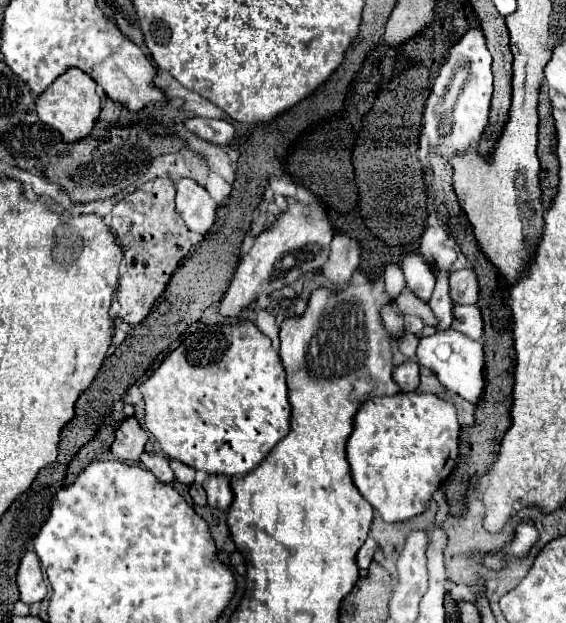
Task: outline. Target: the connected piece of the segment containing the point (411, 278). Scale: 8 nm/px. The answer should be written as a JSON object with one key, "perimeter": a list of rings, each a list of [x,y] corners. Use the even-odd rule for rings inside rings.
{"perimeter":[[[406,254],[402,260],[402,272],[406,278],[406,286],[412,294],[416,294],[420,300],[428,302],[434,290],[434,274],[426,266],[426,262],[418,254]]]}

